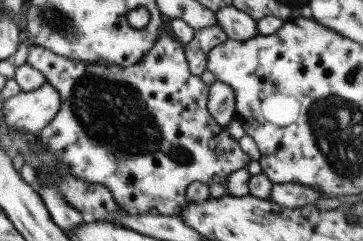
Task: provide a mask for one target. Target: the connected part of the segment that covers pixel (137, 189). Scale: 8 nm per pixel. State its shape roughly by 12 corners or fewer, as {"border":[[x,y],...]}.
{"border":[[166,32],[127,67],[35,44],[59,174],[129,214],[251,157]]}

